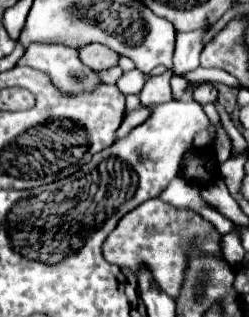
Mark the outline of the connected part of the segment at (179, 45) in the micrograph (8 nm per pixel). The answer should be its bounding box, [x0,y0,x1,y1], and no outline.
[173,26,209,76]

